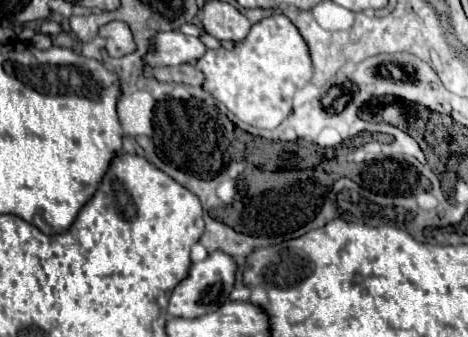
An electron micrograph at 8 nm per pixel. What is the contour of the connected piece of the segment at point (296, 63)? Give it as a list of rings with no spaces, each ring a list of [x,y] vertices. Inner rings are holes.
[[[283,14],[267,16],[255,22],[233,50],[207,50],[193,66],[203,72],[203,90],[223,102],[239,120],[257,128],[277,128],[293,114],[293,96],[313,76],[309,48],[297,26]]]

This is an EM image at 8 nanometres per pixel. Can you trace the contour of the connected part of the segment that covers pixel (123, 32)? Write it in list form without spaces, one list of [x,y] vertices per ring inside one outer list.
[[[109,22],[101,26],[99,36],[105,38],[105,50],[109,56],[125,56],[135,50],[133,34],[125,22]]]

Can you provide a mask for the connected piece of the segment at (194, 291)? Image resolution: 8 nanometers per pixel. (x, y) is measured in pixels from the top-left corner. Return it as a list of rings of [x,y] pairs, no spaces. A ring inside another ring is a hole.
[[[217,250],[209,254],[209,258],[205,258],[203,262],[191,264],[189,274],[177,284],[177,288],[173,290],[169,298],[167,314],[181,316],[181,318],[197,318],[197,316],[215,312],[217,306],[227,302],[227,296],[233,290],[233,284],[235,284],[235,262],[225,252]]]

